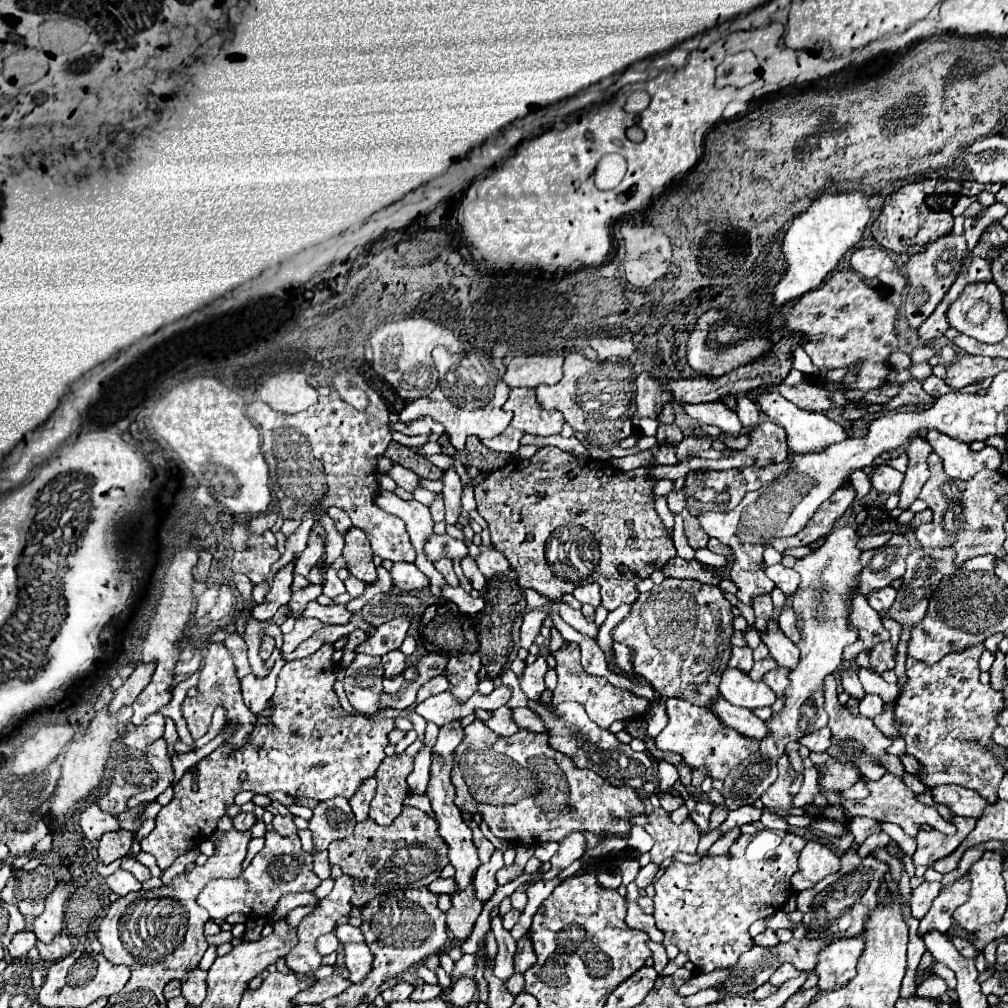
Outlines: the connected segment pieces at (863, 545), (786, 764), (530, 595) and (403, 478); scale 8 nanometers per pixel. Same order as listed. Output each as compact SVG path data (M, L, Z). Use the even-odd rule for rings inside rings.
M886 531L886 533L878 533L877 535L870 535L870 537L862 537L862 539L858 541L858 547L860 547L862 551L876 549L876 547L881 547L884 543L888 543L892 538L892 535L894 535L894 533Z
M782 755L778 759L778 777L770 787L768 791L762 795L762 803L766 809L778 809L778 811L790 811L792 809L792 801L794 801L794 795L790 793L790 787L792 787L792 781L794 777L790 775L790 759L788 755Z
M524 589L524 597L528 603L528 609L536 609L536 607L546 607L550 601L542 595L538 595L534 589Z
M394 465L390 471L390 477L396 481L396 485L404 487L406 491L414 491L420 487L420 475L416 475L414 471L410 471L402 465Z

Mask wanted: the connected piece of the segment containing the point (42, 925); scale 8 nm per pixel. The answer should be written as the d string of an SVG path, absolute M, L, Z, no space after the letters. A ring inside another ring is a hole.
M60 883L56 889L46 897L44 913L34 921L34 933L40 941L50 943L56 935L64 929L64 901L68 897L68 885Z

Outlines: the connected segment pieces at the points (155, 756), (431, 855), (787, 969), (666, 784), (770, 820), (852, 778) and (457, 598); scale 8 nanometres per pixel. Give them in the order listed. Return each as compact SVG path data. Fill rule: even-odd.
M158 739L156 743L152 743L144 755L146 755L146 761L156 769L158 781L156 781L156 785L154 785L150 791L142 791L142 793L138 793L136 797L132 797L132 799L128 801L128 809L132 809L134 805L138 805L138 803L142 803L142 801L152 801L152 799L156 799L160 793L164 793L164 791L170 787L170 783L172 783L172 779L174 779L172 757L170 757L170 753L168 753L168 743L166 743L164 739Z
M402 805L402 813L386 827L376 825L372 819L356 823L354 833L330 843L328 853L330 863L340 865L354 881L356 895L352 897L352 905L356 909L362 909L370 899L388 891L428 887L440 877L444 865L448 865L448 847L438 835L436 819L410 805Z
M786 963L786 965L782 965L782 967L778 967L778 969L774 971L774 975L770 977L770 983L776 985L776 987L780 987L784 981L788 981L788 979L792 979L792 977L796 977L796 975L800 975L800 971L798 971L792 963Z
M656 759L655 762L658 773L660 773L660 785L658 785L658 789L660 789L660 793L670 793L672 785L678 779L678 771L676 771L674 765L670 765L666 761Z
M764 813L760 817L760 823L766 827L766 829L780 829L780 831L786 831L788 829L788 823L784 819L780 819L778 815L772 815L772 813Z
M830 757L824 765L824 777L820 779L820 783L824 787L844 791L844 789L852 787L858 779L860 779L860 773L856 767L850 767L848 763L840 763Z
M444 587L442 589L442 597L448 601L454 601L462 613L468 615L476 615L482 607L484 607L484 599L482 597L472 597L470 593L466 593L464 589L454 589L454 587Z

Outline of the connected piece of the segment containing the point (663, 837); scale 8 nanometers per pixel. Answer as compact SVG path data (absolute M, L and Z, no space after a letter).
M662 807L652 811L650 821L644 829L654 837L654 847L650 855L652 855L652 861L658 865L678 851L690 853L690 855L696 853L696 845L702 835L692 819L686 819L680 827L674 825L670 821L670 813L664 811Z

